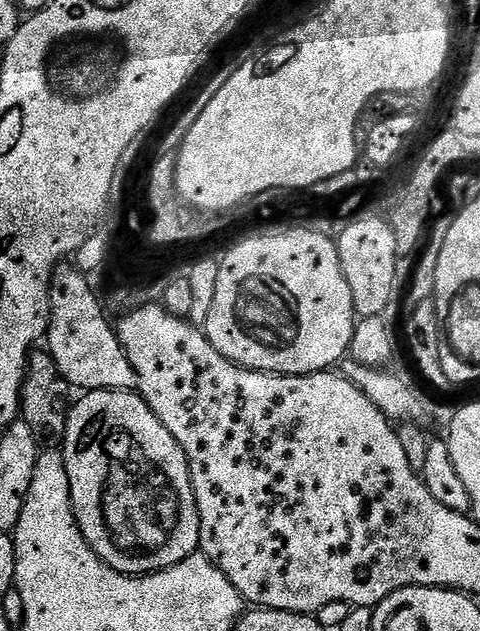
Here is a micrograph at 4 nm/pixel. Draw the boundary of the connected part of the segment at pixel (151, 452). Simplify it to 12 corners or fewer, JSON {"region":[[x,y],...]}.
{"region":[[92,389],[61,444],[89,547],[119,573],[199,549],[181,443]]}

